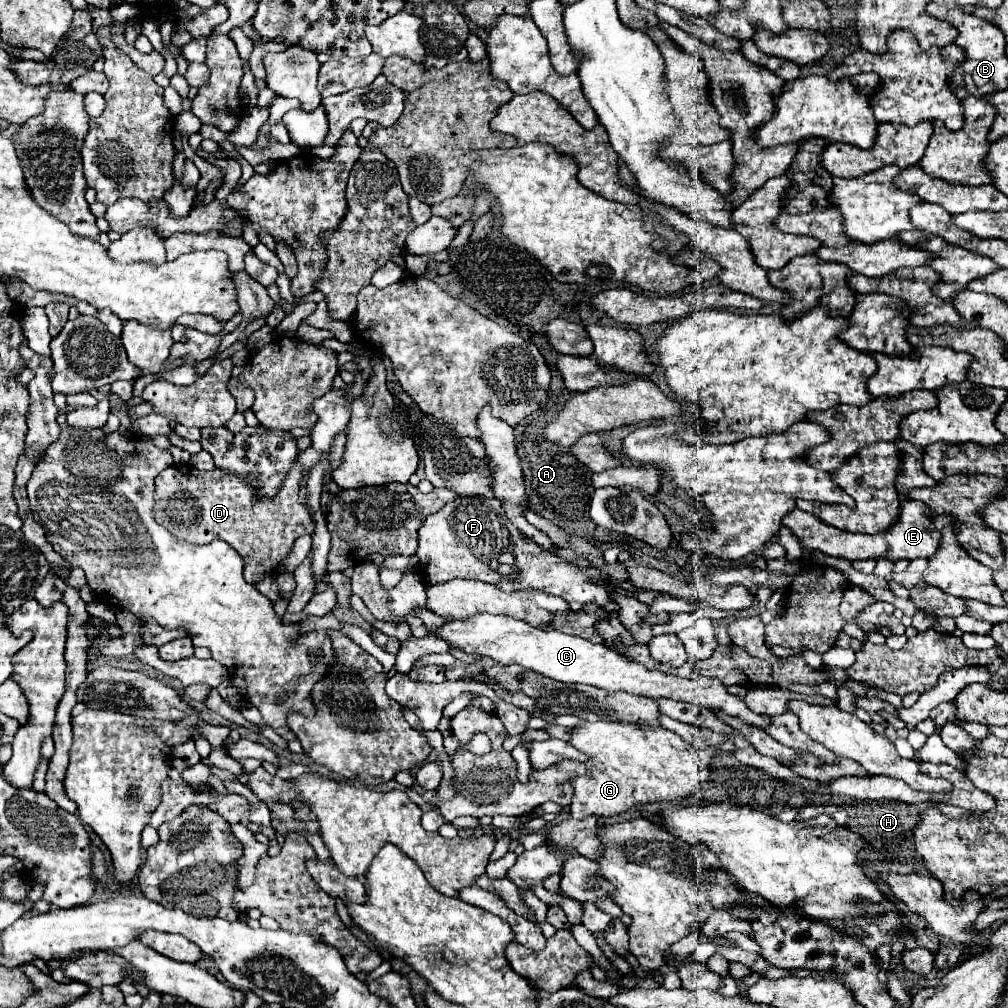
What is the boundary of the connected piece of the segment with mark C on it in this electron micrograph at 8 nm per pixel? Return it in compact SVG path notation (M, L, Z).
M474 616L474 620L446 620L446 624L436 632L440 634L450 646L464 650L466 654L480 654L490 656L492 660L500 664L520 664L524 668L530 668L546 678L558 680L558 682L576 682L576 684L592 684L604 690L612 692L636 692L640 696L656 698L672 698L680 702L690 704L702 704L708 708L720 708L722 712L736 716L748 724L754 726L768 726L770 716L758 716L746 708L740 696L728 694L728 690L722 686L720 680L710 678L678 678L668 676L658 670L646 670L646 666L638 662L630 662L610 650L604 644L594 644L590 640L584 640L580 636L570 636L560 630L542 630L534 628L524 620L518 618L506 618L506 616Z

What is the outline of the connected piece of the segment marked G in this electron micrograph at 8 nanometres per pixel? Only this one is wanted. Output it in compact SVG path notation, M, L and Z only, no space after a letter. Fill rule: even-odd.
M582 722L580 726L570 730L570 744L588 756L588 760L584 762L588 774L570 778L570 784L574 788L570 802L572 818L584 818L590 814L614 816L638 802L666 802L686 798L706 786L710 776L710 760L716 756L716 748L698 750L690 742L682 740L678 734L662 726L652 728L648 724L632 722Z

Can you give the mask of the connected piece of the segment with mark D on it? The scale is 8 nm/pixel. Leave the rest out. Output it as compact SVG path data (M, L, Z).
M296 456L274 498L258 496L250 484L250 474L232 474L224 470L202 472L192 464L178 464L156 478L156 520L190 544L208 544L218 538L228 542L244 560L244 578L250 584L274 576L276 564L292 550L298 536L314 532L314 522L306 506L298 500L304 468Z

